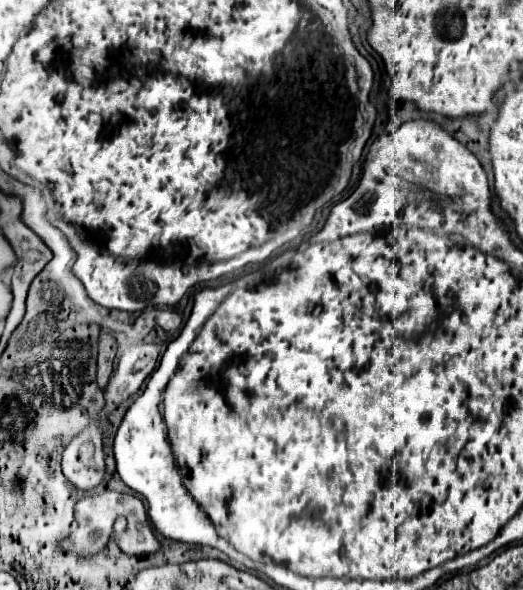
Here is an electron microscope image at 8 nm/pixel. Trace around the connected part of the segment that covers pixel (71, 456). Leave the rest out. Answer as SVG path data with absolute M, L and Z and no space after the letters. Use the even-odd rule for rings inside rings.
M98 424L88 426L68 444L62 454L62 472L80 490L90 490L102 482L104 458L102 430Z

